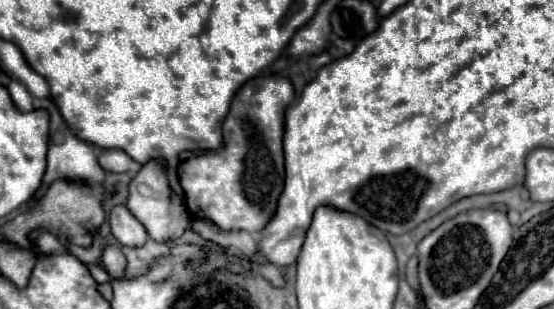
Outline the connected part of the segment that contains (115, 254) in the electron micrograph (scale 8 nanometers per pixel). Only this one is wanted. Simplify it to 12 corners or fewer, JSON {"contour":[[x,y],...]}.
{"contour":[[106,245],[102,261],[110,279],[122,277],[126,259],[120,247]]}

